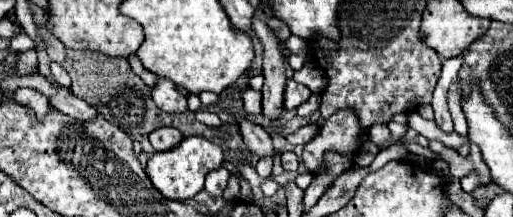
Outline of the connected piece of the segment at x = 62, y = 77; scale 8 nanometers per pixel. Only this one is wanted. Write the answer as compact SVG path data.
M51 62L51 64L49 64L49 70L51 70L51 76L53 76L61 86L71 86L69 74L67 74L57 62Z

